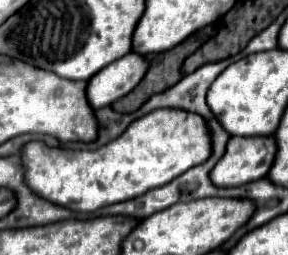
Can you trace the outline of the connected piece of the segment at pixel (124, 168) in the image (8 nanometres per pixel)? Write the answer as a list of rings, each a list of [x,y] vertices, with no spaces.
[[[155,109],[133,121],[123,135],[93,149],[59,149],[31,141],[21,151],[27,185],[47,201],[73,211],[91,213],[167,185],[187,169],[205,163],[211,155],[211,131],[201,115],[183,109]]]

